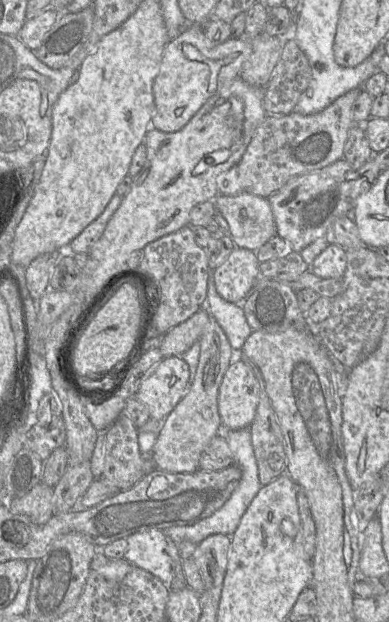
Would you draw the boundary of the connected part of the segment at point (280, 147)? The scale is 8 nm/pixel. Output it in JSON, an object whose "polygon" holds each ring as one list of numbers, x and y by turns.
{"polygon":[[363,87,340,96,319,113,267,115,257,127,240,161,217,179,218,194,249,193,263,198,278,191,290,179,324,168,343,158,348,132,353,126,352,108]]}

